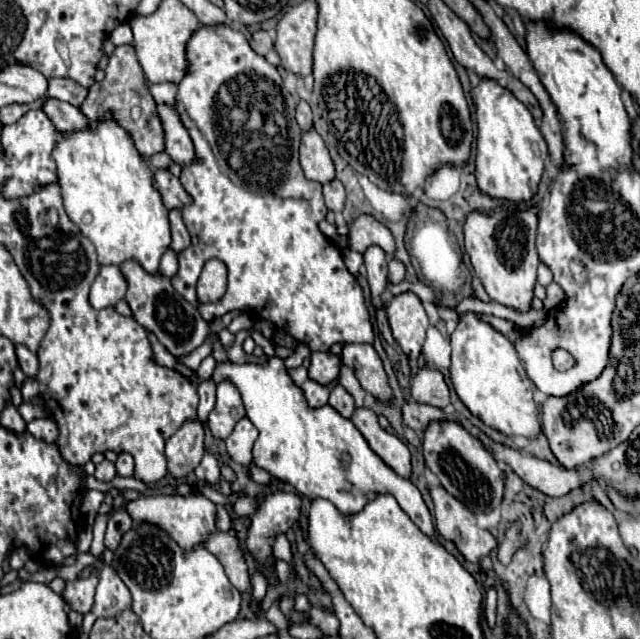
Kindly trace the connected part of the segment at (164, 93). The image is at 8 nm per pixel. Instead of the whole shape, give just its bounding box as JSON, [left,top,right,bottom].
[145,81,177,107]

